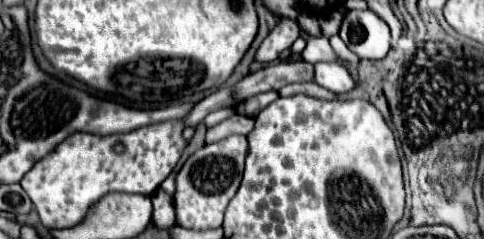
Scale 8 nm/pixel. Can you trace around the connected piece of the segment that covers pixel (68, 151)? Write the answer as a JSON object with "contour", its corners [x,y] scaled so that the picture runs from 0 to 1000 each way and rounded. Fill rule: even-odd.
{"contour":[[[337,506],[316,515],[304,531],[275,540],[275,556],[233,556],[225,573],[192,573],[188,556],[151,556],[151,573],[138,573],[101,640],[101,657],[89,657],[68,690],[64,715],[56,715],[43,749],[43,782],[64,824],[76,883],[138,883],[138,933],[163,933],[184,858],[209,833],[213,816],[229,799],[258,799],[258,808],[287,808],[287,816],[316,816],[329,774],[345,749],[345,732],[362,707],[366,674],[374,665],[386,590],[378,582],[378,506]],[[250,590],[258,607],[258,640],[233,640],[233,607]]]}

